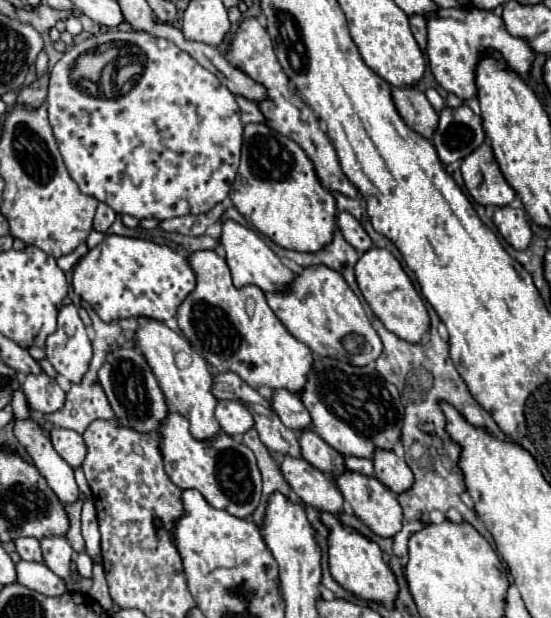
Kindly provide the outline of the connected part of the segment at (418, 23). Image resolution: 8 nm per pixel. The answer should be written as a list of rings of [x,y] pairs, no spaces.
[[[411,16],[409,22],[411,22],[411,32],[413,32],[419,48],[425,52],[425,48],[427,48],[427,22],[421,16]]]

